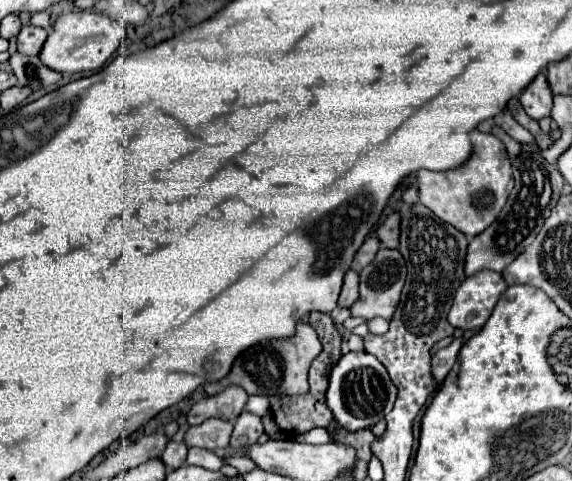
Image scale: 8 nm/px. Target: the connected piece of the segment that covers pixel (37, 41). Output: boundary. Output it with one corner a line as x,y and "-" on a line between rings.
22,26
18,34
18,52
26,56
38,56
48,32
36,26

